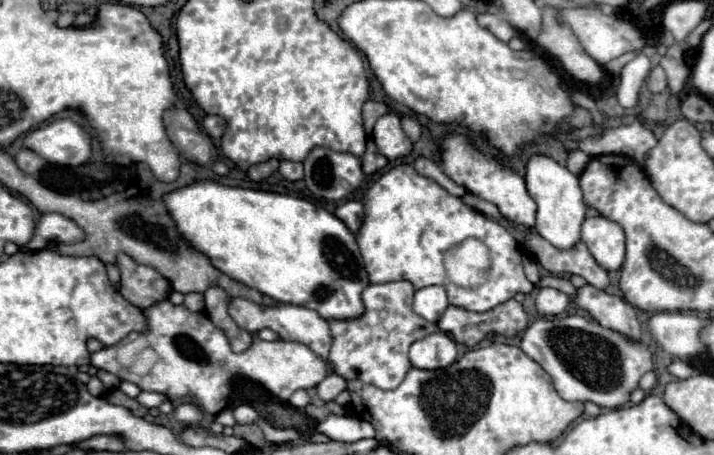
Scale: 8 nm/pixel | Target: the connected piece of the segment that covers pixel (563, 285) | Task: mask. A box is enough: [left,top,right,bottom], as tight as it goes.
[538,275,576,297]

